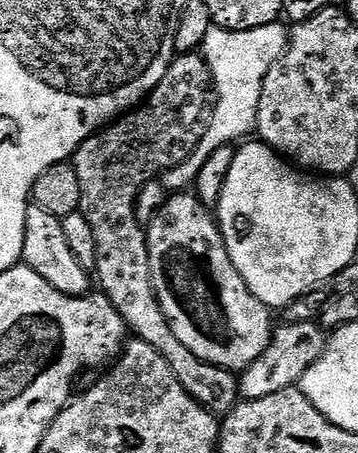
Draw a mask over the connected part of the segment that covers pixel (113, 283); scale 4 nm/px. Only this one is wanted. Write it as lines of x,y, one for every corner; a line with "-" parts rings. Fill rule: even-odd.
192,53
189,55
176,54
172,59
165,77
138,107
122,114
118,119
110,122
105,127
100,127
95,134
90,135
73,156
73,166
77,173
77,182
81,184
81,205
79,212
89,221
93,232
93,238
97,241
97,265
93,272
97,280
97,287
101,294
106,297
121,313
124,325
134,338
145,341
145,345
153,345
161,357
173,369
173,377
197,401
206,411
210,411
216,417
227,415
240,402
238,378
224,367
214,367
205,361
198,359
173,333
169,321
159,304
159,298
153,285
151,266
149,265
149,245
147,244
147,232
139,223
135,202
141,189
149,182
158,180
164,171
181,165
197,149
201,137
205,137
205,129
209,129
211,114
215,108
215,83
211,79
209,65
203,60
202,54

